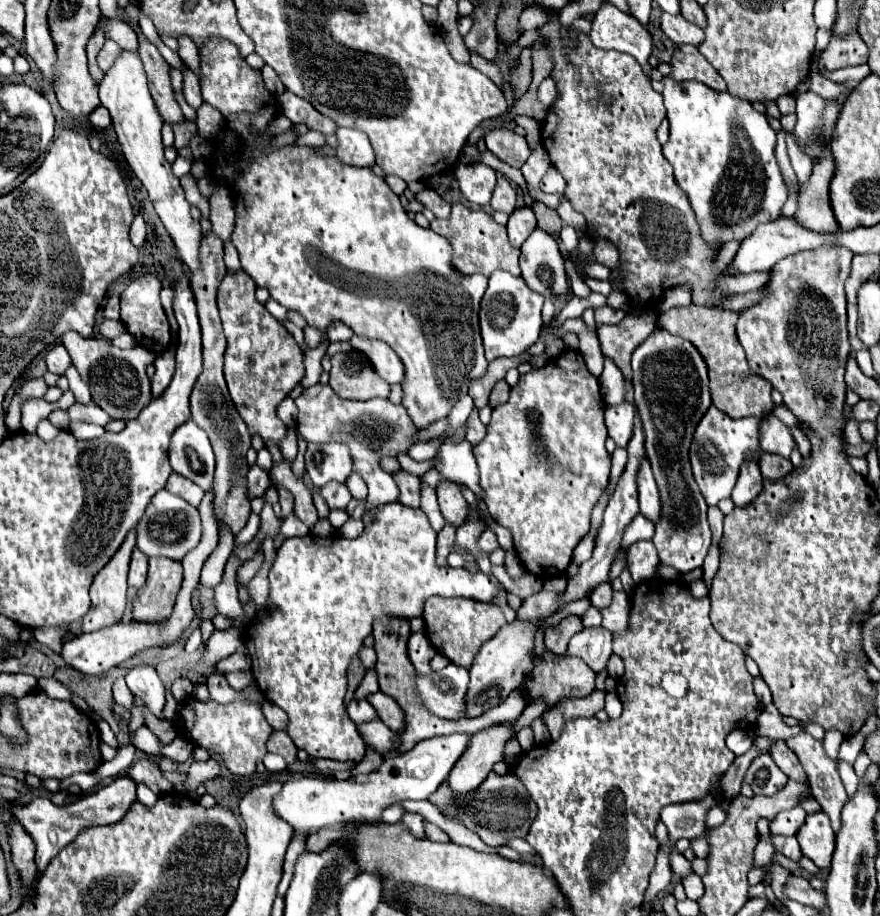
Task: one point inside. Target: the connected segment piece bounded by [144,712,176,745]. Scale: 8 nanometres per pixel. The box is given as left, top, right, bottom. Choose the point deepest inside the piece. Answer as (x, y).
(164, 729)

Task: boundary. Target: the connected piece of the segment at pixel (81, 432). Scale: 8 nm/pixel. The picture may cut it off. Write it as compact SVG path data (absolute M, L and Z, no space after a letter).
M72 423L72 435L78 441L88 441L88 439L102 437L104 435L104 427L92 425L92 423Z

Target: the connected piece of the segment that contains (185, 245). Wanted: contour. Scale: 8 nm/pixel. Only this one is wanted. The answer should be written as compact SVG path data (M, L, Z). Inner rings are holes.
M124 51L116 59L116 63L108 69L108 73L104 75L104 79L100 83L100 101L110 111L112 125L116 129L124 157L126 157L130 169L136 173L136 177L148 189L154 209L160 215L166 231L170 233L180 259L188 265L190 271L198 271L200 269L200 241L202 241L200 221L196 221L192 217L192 213L190 213L192 205L184 197L180 179L172 173L172 165L164 159L162 135L160 135L164 121L150 97L146 73L144 73L144 67L142 67L142 61L138 55Z

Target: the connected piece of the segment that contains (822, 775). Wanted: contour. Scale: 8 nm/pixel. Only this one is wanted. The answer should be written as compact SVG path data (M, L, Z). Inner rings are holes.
M800 733L792 739L786 741L788 747L796 753L796 757L800 759L804 771L806 771L806 777L808 777L808 783L810 783L810 789L812 789L812 797L822 805L822 811L828 815L830 821L832 821L832 829L837 834L841 827L841 812L848 795L846 795L846 789L844 789L844 783L838 775L838 761L836 759L828 759L828 755L824 753L824 747L822 747L822 741L820 739L814 739L812 735L808 733Z

